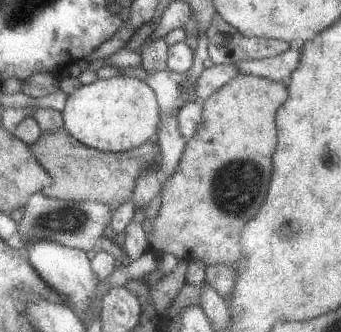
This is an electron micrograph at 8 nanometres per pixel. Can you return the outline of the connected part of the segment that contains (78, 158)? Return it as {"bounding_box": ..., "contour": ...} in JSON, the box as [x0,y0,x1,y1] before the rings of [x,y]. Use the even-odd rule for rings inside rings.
{"bounding_box":[28,127,160,211],"contour":[[[63,127],[52,133],[41,133],[28,147],[36,161],[51,177],[50,186],[41,189],[39,193],[66,201],[95,201],[107,205],[111,211],[130,200],[137,177],[156,163],[159,166],[160,158],[160,150],[155,141],[145,141],[118,153],[106,153],[75,141]]]}

